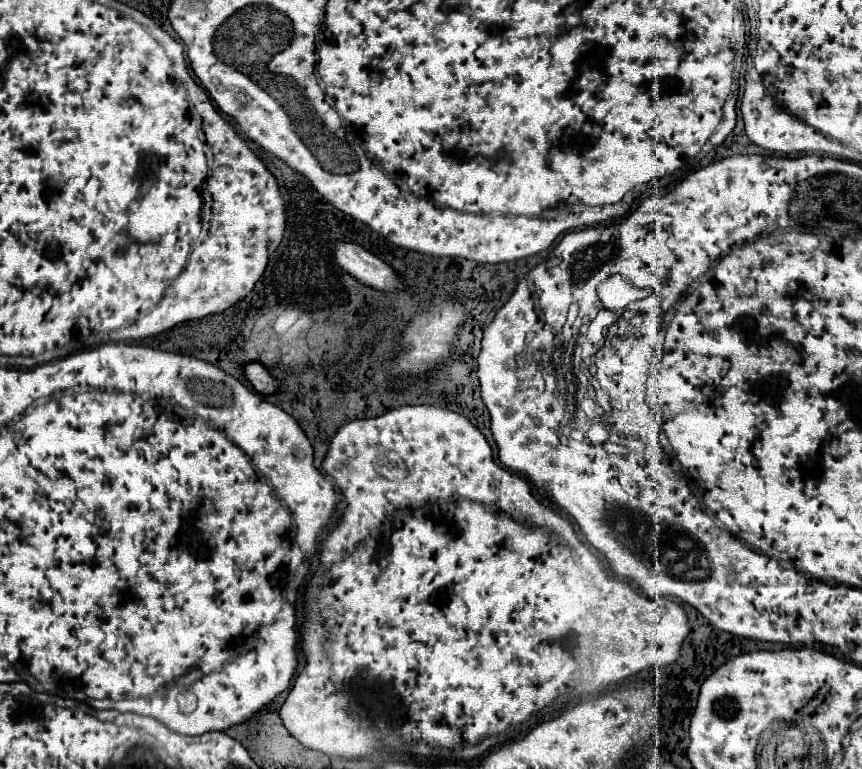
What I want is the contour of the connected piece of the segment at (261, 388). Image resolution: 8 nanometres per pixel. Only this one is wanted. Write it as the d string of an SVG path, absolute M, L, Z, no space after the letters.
M247 363L243 367L243 373L245 373L245 379L255 387L255 391L259 391L263 395L271 395L277 391L275 379L259 363Z

